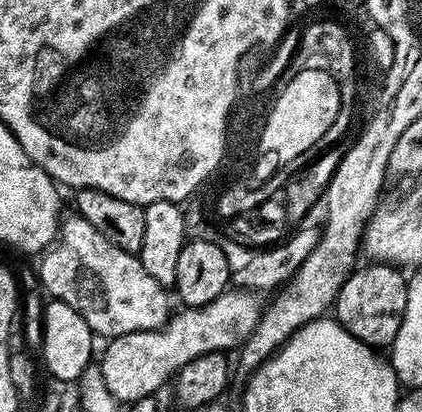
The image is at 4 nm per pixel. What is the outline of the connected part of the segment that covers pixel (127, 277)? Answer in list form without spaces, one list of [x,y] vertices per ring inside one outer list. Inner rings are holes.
[[[68,217],[61,222],[54,244],[40,257],[42,266],[38,273],[49,296],[80,311],[84,323],[102,339],[162,328],[172,316],[167,290],[144,271],[135,254],[120,251],[116,243],[108,243],[88,219]]]

